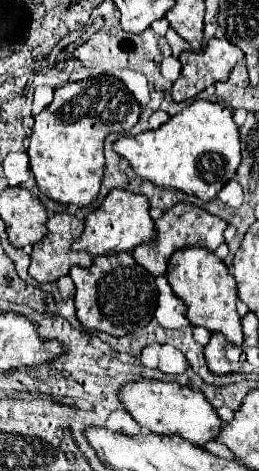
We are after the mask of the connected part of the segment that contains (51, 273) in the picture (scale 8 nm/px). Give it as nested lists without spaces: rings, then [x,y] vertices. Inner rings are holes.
[[[55,213],[49,221],[47,221],[47,235],[33,245],[33,253],[31,253],[31,265],[29,265],[29,275],[37,281],[37,283],[55,283],[59,277],[69,275],[69,269],[73,265],[79,267],[89,267],[93,263],[93,259],[83,253],[83,251],[71,251],[71,245],[75,239],[81,237],[83,233],[83,223],[69,215],[69,213]]]

